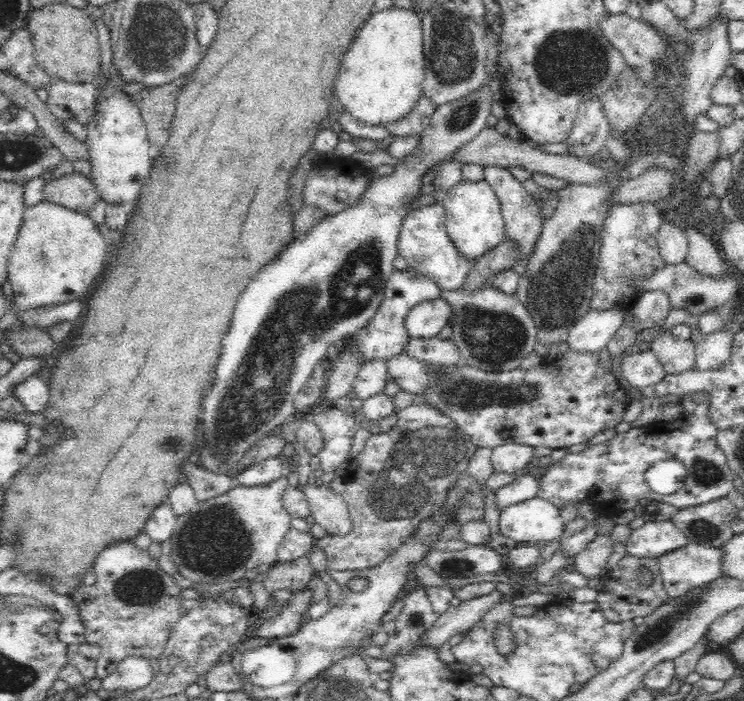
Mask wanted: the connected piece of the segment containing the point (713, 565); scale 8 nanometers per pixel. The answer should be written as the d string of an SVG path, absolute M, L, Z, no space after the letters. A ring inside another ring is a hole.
M687 542L676 550L668 550L662 556L656 556L658 576L662 577L662 586L669 598L676 598L686 594L696 586L704 586L710 580L723 574L723 550L721 546L704 545Z

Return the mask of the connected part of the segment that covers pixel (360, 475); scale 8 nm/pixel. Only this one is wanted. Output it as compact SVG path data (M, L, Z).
M416 399L396 413L396 424L388 432L372 433L363 450L350 458L343 474L347 488L341 492L347 502L352 529L348 534L334 534L315 539L328 557L327 567L332 570L364 570L382 564L404 541L415 536L418 526L438 511L447 489L469 467L469 460L477 446L451 418L431 404Z

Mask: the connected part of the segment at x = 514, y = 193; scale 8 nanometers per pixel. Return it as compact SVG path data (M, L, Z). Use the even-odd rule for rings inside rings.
M494 165L484 166L483 175L484 180L494 189L499 198L501 213L505 220L505 236L518 242L520 257L528 259L533 254L543 225L538 200L524 188L522 183L507 168Z

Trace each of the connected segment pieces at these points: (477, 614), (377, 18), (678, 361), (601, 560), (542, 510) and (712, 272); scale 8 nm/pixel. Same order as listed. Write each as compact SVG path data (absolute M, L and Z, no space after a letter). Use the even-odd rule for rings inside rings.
M494 588L488 594L480 594L480 596L462 601L457 606L448 607L426 631L423 638L425 644L439 648L443 642L455 634L471 629L491 608L508 597Z
M390 7L370 15L355 32L352 46L345 52L340 64L334 96L344 110L356 120L380 126L402 120L416 106L423 94L425 80L425 56L423 50L422 20L414 10Z
M672 330L659 332L649 347L670 375L694 369L695 344L691 339L681 339Z
M598 535L586 545L584 550L573 556L572 567L578 574L590 580L599 576L608 564L612 554L612 541L609 536Z
M536 495L530 500L500 509L500 533L520 544L556 540L565 530L560 509Z
M693 225L686 230L690 246L684 262L706 276L717 278L726 275L725 262L720 258L718 246L714 244L710 233L700 234L698 229Z

